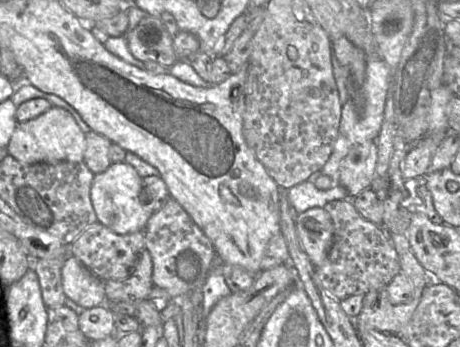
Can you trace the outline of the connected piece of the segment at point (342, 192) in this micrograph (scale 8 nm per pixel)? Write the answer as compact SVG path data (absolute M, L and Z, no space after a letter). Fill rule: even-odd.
M310 181L301 182L288 190L288 201L298 214L311 208L323 208L328 202L344 200L350 197L347 190L335 185L328 190L319 190Z

